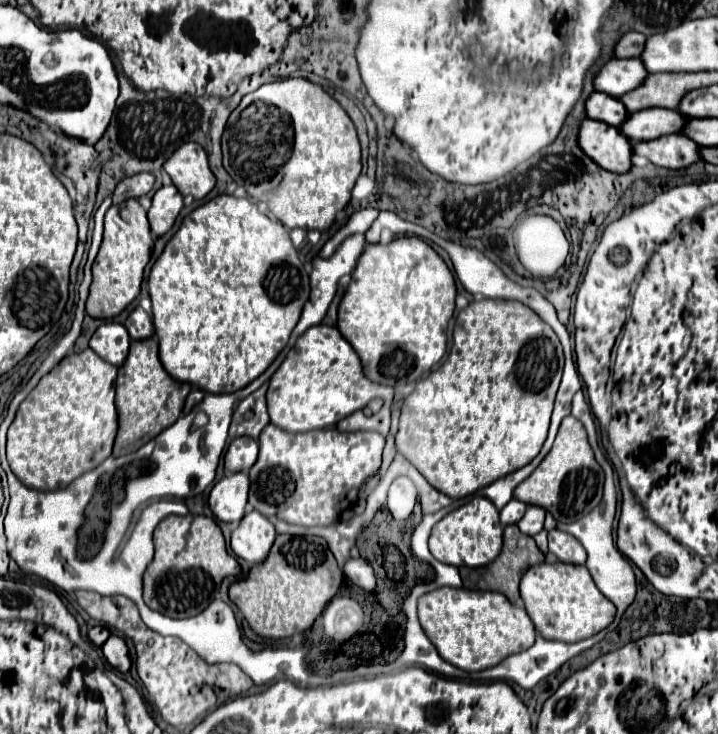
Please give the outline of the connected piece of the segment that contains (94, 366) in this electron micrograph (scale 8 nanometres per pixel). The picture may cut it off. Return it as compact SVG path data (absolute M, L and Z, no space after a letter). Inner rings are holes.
M85 349L79 355L65 357L39 381L29 397L19 405L15 421L7 433L7 461L21 483L33 489L61 489L85 471L101 465L111 455L113 439L117 434L115 379L117 367L103 361L93 349Z

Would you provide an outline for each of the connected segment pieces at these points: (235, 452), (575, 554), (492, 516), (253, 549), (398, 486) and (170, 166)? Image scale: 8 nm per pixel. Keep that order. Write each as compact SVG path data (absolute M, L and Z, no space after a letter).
M237 437L231 441L225 453L225 469L229 471L247 471L257 461L259 445L251 437Z
M559 529L549 531L549 551L555 553L559 557L559 561L563 561L563 563L583 565L587 559L581 543L577 543L577 539L573 535L559 531Z
M473 497L467 505L451 511L433 527L429 537L429 551L437 561L447 565L483 567L499 555L501 543L503 543L503 527L499 523L497 507L487 497Z
M259 511L247 513L241 519L241 525L231 533L233 553L249 563L265 561L273 541L275 541L275 527Z
M397 477L389 489L389 499L387 499L387 509L393 515L395 521L403 521L411 515L413 507L417 503L417 491L411 479L407 477Z
M199 143L181 145L163 167L183 197L191 195L193 199L203 199L215 187L207 153Z

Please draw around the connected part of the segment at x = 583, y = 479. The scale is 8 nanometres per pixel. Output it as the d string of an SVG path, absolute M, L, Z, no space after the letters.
M565 417L561 421L559 433L555 437L555 443L549 451L549 455L543 459L543 463L517 487L515 499L527 503L527 505L537 505L549 511L555 521L559 523L573 523L581 519L581 515L587 515L601 503L603 495L603 469L593 457L593 451L589 447L585 427L581 427L581 421L575 417Z

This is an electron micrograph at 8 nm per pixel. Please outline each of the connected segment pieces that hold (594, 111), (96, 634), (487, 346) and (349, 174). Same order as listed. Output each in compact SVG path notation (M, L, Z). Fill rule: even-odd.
M593 91L585 99L585 113L589 119L603 121L613 127L619 127L627 119L627 109L623 107L623 103L619 103L619 99L597 91Z
M91 627L87 635L89 635L89 639L91 639L95 645L103 645L105 639L111 635L111 631L109 631L107 627Z
M481 299L459 311L453 331L453 347L447 361L423 377L405 399L395 435L397 451L411 461L419 473L445 491L451 499L463 499L507 473L527 465L541 451L555 393L563 375L563 349L555 331L519 301Z
M283 79L267 83L245 95L227 121L221 147L223 167L233 181L253 199L265 201L269 211L287 229L329 229L337 211L349 203L351 189L361 173L361 147L353 121L327 91L307 79Z

